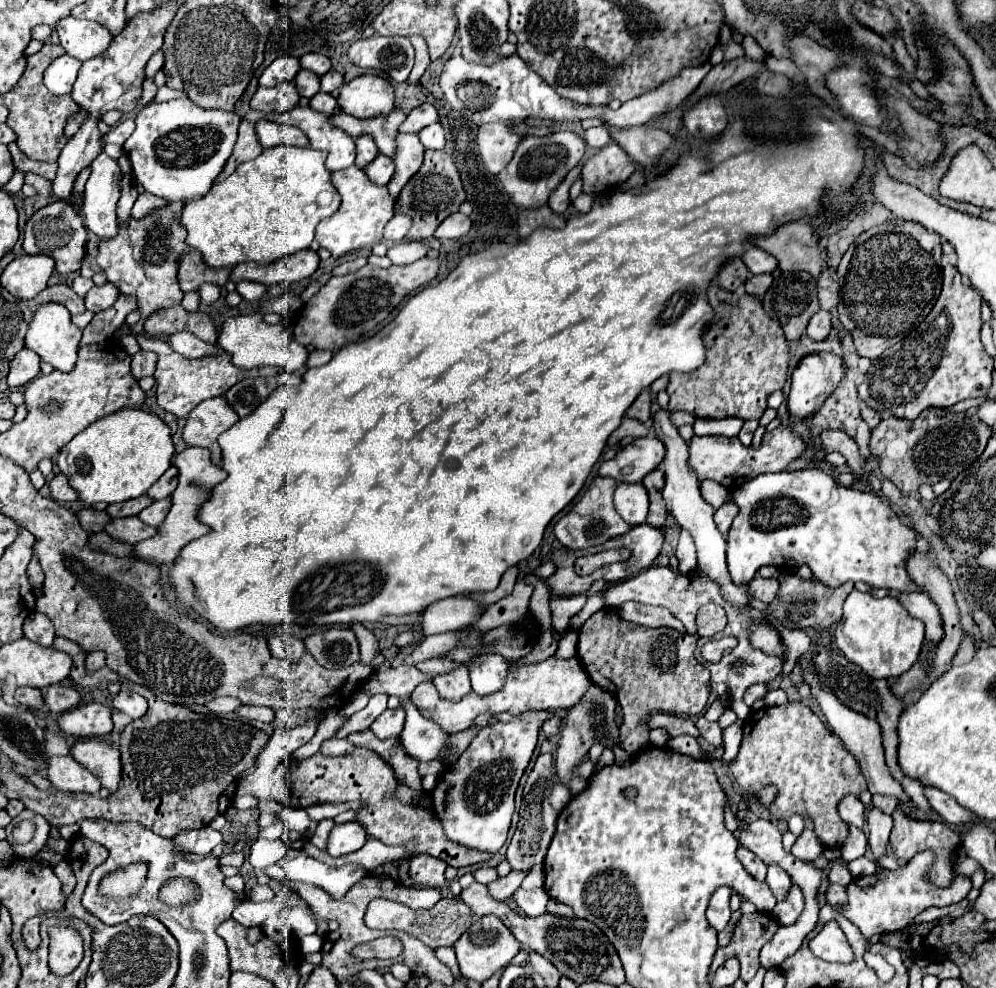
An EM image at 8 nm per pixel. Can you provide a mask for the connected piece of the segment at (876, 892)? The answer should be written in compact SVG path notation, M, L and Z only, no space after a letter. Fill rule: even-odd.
M959 848L951 860L951 868L953 868L953 878L951 884L945 888L933 886L933 882L929 882L929 870L933 868L935 862L935 854L931 850L917 854L911 862L907 862L905 866L901 866L897 872L885 872L885 876L865 876L865 878L855 878L849 886L847 886L847 904L839 906L839 914L845 916L847 920L851 920L865 938L871 938L875 934L881 932L891 932L891 930L901 930L907 924L913 922L913 918L917 914L921 914L925 908L929 906L949 906L955 902L961 902L969 890L971 890L971 880L967 876L963 876L957 868L959 862L963 862L965 858L965 850Z

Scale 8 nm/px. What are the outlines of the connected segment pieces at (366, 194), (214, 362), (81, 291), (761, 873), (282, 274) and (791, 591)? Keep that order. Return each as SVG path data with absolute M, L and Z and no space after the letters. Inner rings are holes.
M357 166L333 172L331 178L333 178L335 188L341 194L341 206L333 216L329 216L317 224L315 240L323 248L327 248L333 256L343 256L351 250L367 248L367 246L381 242L383 228L389 222L389 218L395 214L395 200L391 198L387 188L369 182L369 178Z
M137 336L139 346L143 346L145 350L153 350L159 356L157 362L157 370L155 370L155 380L157 380L157 404L175 414L177 418L187 418L189 412L207 398L215 398L215 396L223 396L231 386L235 386L237 382L241 382L243 378L249 376L275 376L279 370L271 368L271 366L259 366L253 370L241 370L237 366L233 366L229 354L217 356L217 358L201 358L201 360L189 360L189 358L181 358L175 350L169 350L169 344L159 340L159 338L145 338L141 344L141 336Z
M78 276L74 279L73 284L72 284L72 289L73 291L81 296L85 297L87 292L94 286L94 283L92 279L85 279L81 276Z
M739 846L739 848L737 848L737 858L739 858L739 862L745 866L745 870L749 870L749 874L753 874L757 880L765 880L767 866L765 866L763 860L757 858L751 850L745 850L743 846Z
M301 250L289 258L281 258L281 262L273 262L273 266L257 266L257 262L235 266L231 272L231 280L251 280L261 282L265 286L279 282L298 282L309 278L319 266L319 256L313 250Z
M795 574L787 576L781 580L781 588L777 598L767 606L767 616L777 618L785 628L809 628L813 624L813 628L817 630L825 630L829 628L833 622L841 620L841 610L843 610L843 602L847 598L847 594L853 590L853 584L847 582L843 586L839 586L837 590L829 590L827 586L823 586L819 580L803 580Z

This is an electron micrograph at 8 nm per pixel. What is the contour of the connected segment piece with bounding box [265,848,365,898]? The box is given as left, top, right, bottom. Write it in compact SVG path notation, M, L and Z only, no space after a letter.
M289 848L285 858L265 870L271 878L283 880L297 880L305 884L315 884L317 888L325 890L331 898L341 898L355 882L359 882L365 876L365 870L361 866L343 866L343 868L331 868L311 856L307 856L303 850Z

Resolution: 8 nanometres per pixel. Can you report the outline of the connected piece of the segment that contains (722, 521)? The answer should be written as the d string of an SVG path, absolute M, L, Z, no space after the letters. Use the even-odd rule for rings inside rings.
M725 502L719 510L717 510L717 514L715 514L715 522L717 522L717 528L721 530L721 534L723 534L723 538L727 540L727 536L729 536L729 528L731 528L731 522L733 522L733 518L737 516L737 506L733 504L733 502Z

